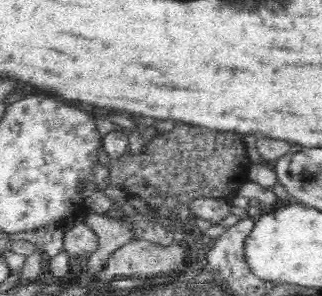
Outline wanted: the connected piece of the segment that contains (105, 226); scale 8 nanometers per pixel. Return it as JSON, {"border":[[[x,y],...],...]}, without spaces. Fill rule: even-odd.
{"border":[[[86,213],[83,223],[88,224],[97,235],[96,249],[86,259],[86,273],[94,275],[104,267],[110,253],[133,239],[132,232],[126,222],[120,222],[110,214]]]}

